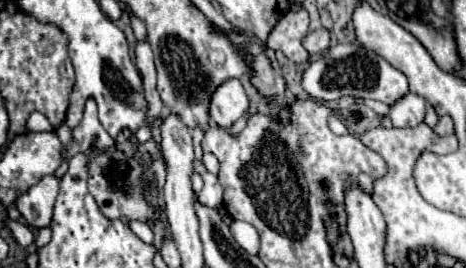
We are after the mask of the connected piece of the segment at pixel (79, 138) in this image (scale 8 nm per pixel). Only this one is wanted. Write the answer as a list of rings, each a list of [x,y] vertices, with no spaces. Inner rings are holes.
[[[87,101],[83,121],[73,129],[73,141],[63,147],[63,153],[61,153],[63,163],[59,165],[59,169],[53,175],[57,179],[61,179],[69,169],[71,157],[75,157],[77,153],[85,153],[91,149],[93,151],[105,151],[111,147],[113,147],[113,139],[109,137],[109,133],[101,127],[101,123],[97,119],[97,105],[93,101]]]

